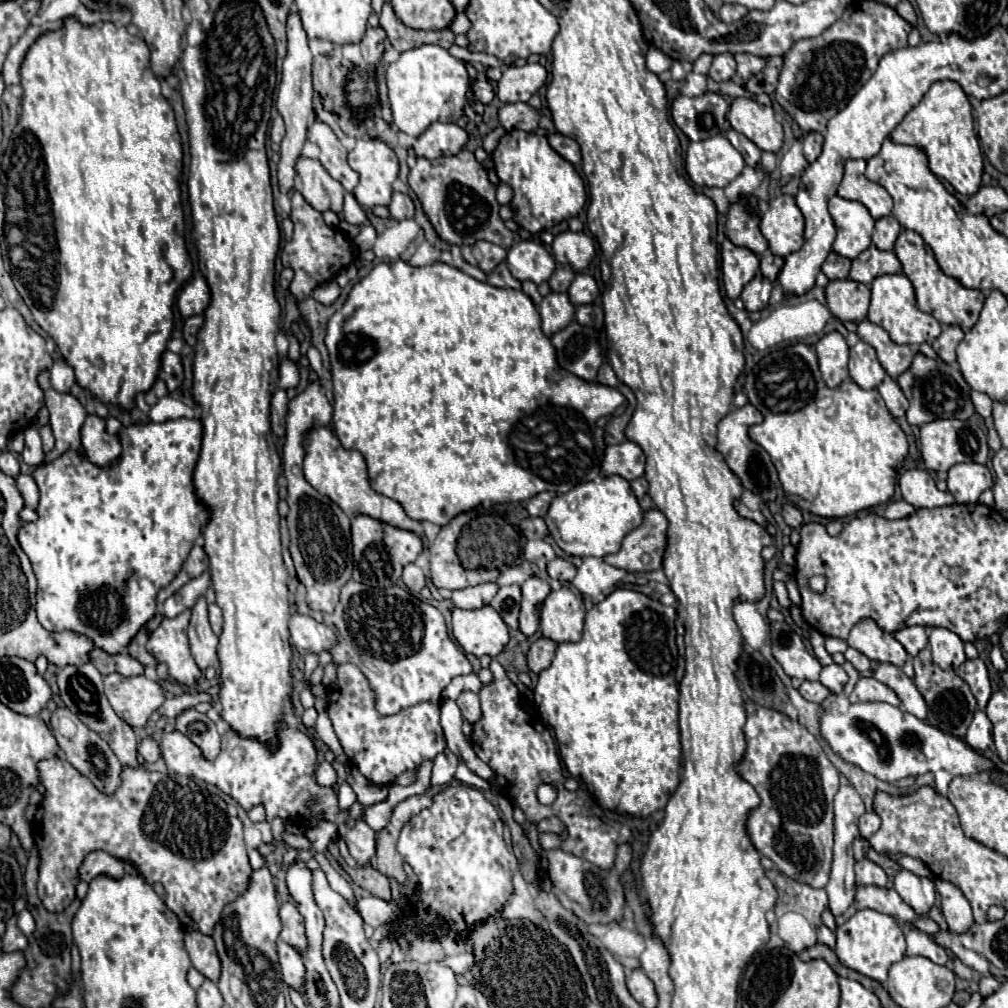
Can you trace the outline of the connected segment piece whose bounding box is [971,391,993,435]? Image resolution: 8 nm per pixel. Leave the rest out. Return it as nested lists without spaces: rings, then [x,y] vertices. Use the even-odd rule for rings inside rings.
[[[971,391],[971,401],[975,405],[975,411],[985,419],[985,423],[989,423],[989,433],[993,435],[993,429],[991,429],[991,397],[987,397],[985,393],[979,393],[979,391]]]

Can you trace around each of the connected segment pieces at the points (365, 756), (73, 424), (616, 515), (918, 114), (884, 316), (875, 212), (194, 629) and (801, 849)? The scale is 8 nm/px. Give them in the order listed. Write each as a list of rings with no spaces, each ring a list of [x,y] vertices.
[[[351,663],[337,667],[337,683],[329,689],[327,713],[349,761],[377,785],[391,785],[395,777],[405,771],[417,771],[423,761],[431,761],[445,749],[445,737],[439,725],[439,705],[423,701],[391,717],[379,717],[369,681]]]
[[[43,369],[43,373],[39,373],[39,383],[45,393],[45,407],[51,413],[51,429],[55,435],[55,449],[45,455],[44,463],[53,462],[65,453],[65,449],[75,449],[77,453],[83,453],[79,429],[83,427],[83,421],[87,417],[85,409],[73,395],[57,393],[49,385],[49,371]]]
[[[619,475],[601,477],[597,481],[575,485],[571,491],[557,495],[545,515],[545,523],[555,543],[575,557],[605,557],[621,549],[621,541],[627,533],[639,527],[643,521],[643,509],[629,485]]]
[[[949,79],[933,83],[931,89],[923,95],[921,103],[915,105],[895,127],[891,141],[919,145],[927,153],[929,167],[937,177],[949,181],[963,195],[977,193],[983,175],[983,155],[975,133],[971,103],[959,83]]]
[[[903,273],[875,277],[875,281],[871,283],[871,305],[869,305],[867,319],[881,325],[891,335],[891,339],[899,345],[917,347],[921,343],[933,343],[933,339],[937,339],[941,333],[941,323],[929,313],[917,309],[913,285]]]
[[[847,159],[845,161],[845,175],[837,189],[837,195],[863,203],[873,219],[891,215],[893,199],[891,195],[877,183],[869,181],[865,175],[865,161],[863,159]]]
[[[201,597],[191,611],[193,611],[193,617],[189,623],[189,643],[191,643],[191,653],[195,657],[195,663],[199,665],[199,669],[217,665],[219,637],[211,631],[205,599]]]
[[[747,701],[745,709],[747,723],[743,731],[747,739],[747,753],[737,765],[737,771],[761,797],[761,805],[751,811],[747,821],[749,837],[757,851],[769,857],[787,877],[811,887],[825,887],[833,861],[833,795],[841,785],[841,775],[823,753],[821,743],[799,721],[789,719],[775,709],[765,709],[753,701]]]

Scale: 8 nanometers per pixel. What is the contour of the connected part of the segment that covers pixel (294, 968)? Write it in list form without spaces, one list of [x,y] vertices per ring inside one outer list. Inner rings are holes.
[[[279,941],[277,943],[277,953],[279,953],[279,963],[281,963],[281,973],[283,973],[283,981],[301,991],[303,989],[303,977],[305,977],[305,965],[303,959],[299,955],[297,949],[293,949],[291,945]]]

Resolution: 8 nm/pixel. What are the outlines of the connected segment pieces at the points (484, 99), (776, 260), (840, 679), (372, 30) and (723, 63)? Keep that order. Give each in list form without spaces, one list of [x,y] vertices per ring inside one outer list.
[[[479,77],[479,79],[475,79],[473,81],[473,85],[471,85],[471,89],[473,89],[473,95],[475,95],[475,99],[477,101],[481,101],[481,103],[491,103],[493,101],[493,97],[495,97],[495,91],[493,91],[493,85],[491,85],[491,81],[487,79],[487,77]]]
[[[767,253],[761,257],[761,273],[769,279],[769,281],[775,281],[775,277],[779,275],[783,267],[783,257],[777,257],[773,253]]]
[[[831,663],[831,665],[825,665],[823,671],[821,671],[821,679],[819,679],[825,687],[829,687],[833,693],[841,693],[845,683],[849,681],[845,669],[837,663]]]
[[[379,25],[377,27],[367,27],[367,33],[361,39],[361,53],[363,53],[363,59],[369,65],[375,65],[381,59],[383,41],[385,41],[385,33]]]
[[[719,53],[713,59],[713,65],[709,69],[709,77],[713,81],[729,81],[735,75],[735,59],[731,53]]]

